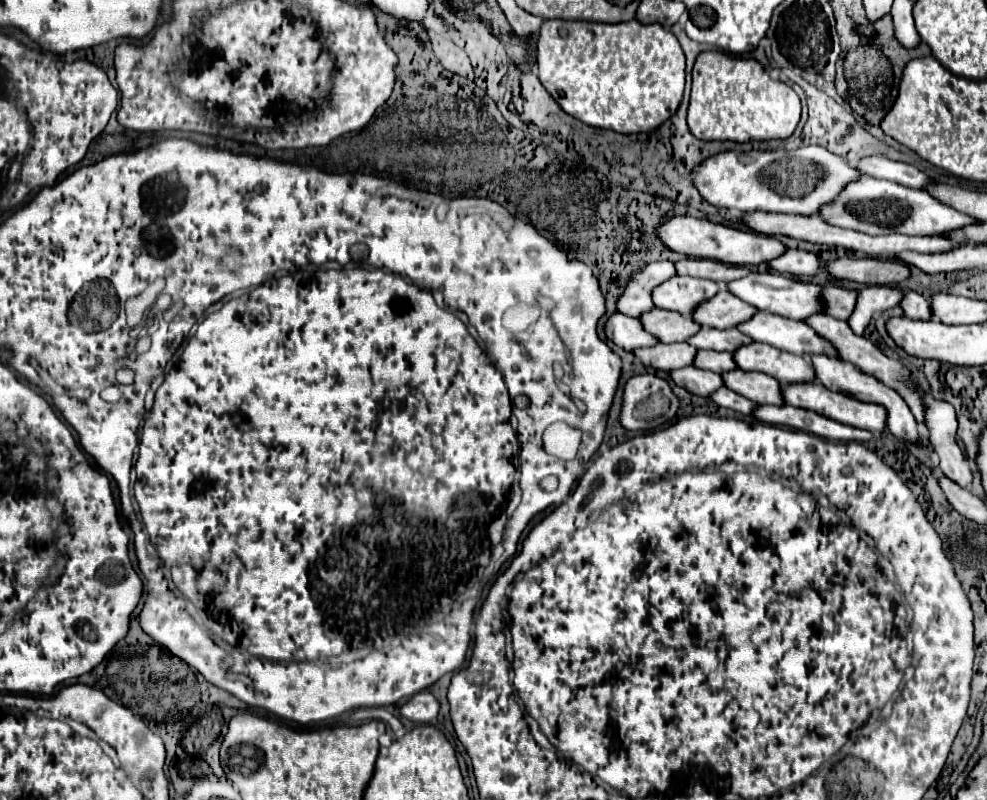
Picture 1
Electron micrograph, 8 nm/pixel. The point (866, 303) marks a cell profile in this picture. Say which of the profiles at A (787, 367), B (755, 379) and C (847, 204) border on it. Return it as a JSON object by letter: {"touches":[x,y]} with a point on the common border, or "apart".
{"A":"apart","B":"apart","C":"apart"}

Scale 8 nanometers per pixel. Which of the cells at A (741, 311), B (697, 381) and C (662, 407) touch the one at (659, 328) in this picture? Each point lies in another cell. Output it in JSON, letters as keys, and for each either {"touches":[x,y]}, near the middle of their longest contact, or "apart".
{"A":{"touches":[694,321]},"B":"apart","C":"apart"}

